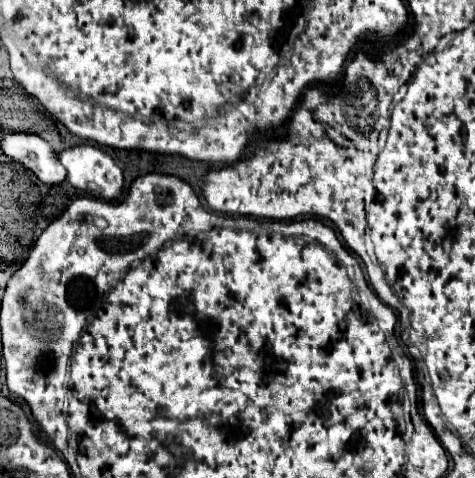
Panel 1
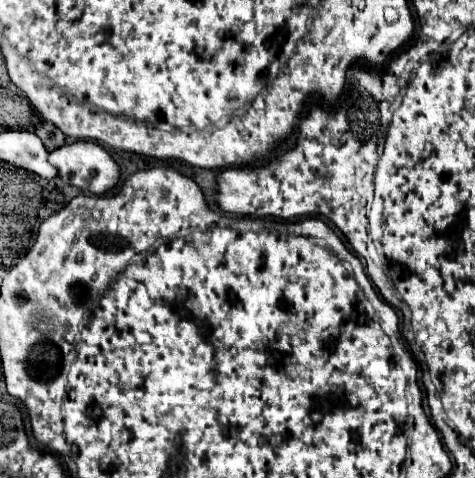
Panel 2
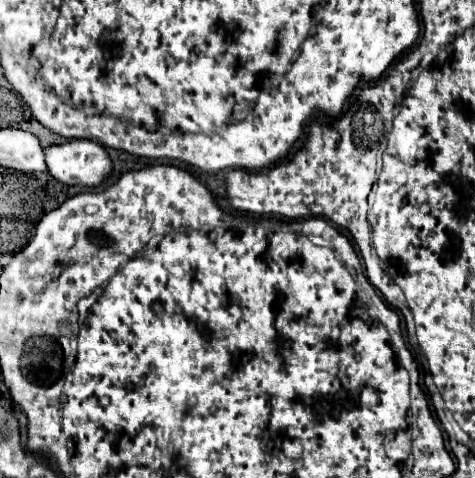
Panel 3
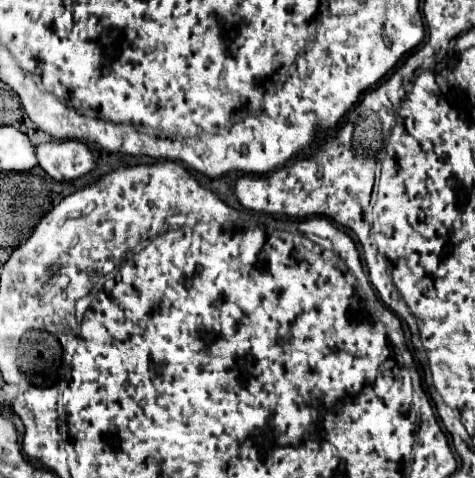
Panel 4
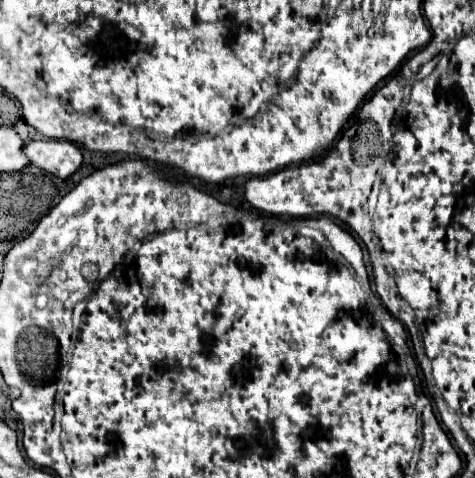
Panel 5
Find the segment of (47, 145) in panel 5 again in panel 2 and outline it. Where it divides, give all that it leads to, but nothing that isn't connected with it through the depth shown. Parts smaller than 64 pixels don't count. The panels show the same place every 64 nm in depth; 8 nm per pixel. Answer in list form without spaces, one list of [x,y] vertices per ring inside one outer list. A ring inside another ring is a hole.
[[[80,140],[80,142],[74,142],[74,144],[64,144],[64,146],[56,148],[56,150],[52,150],[48,154],[48,160],[58,170],[58,178],[64,184],[78,186],[78,188],[88,190],[92,194],[104,194],[106,190],[116,186],[116,182],[120,178],[118,164],[112,160],[112,156],[100,144],[90,142],[90,140]]]

